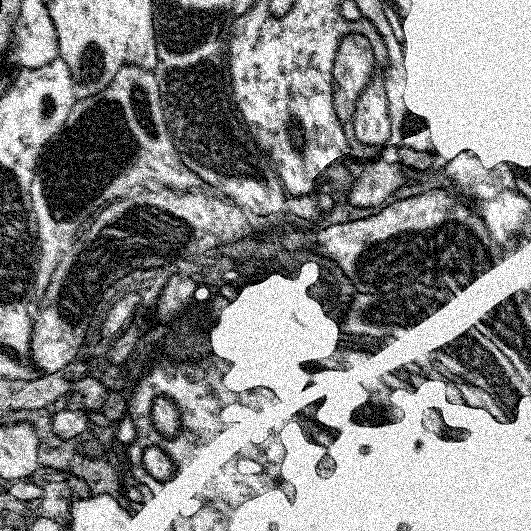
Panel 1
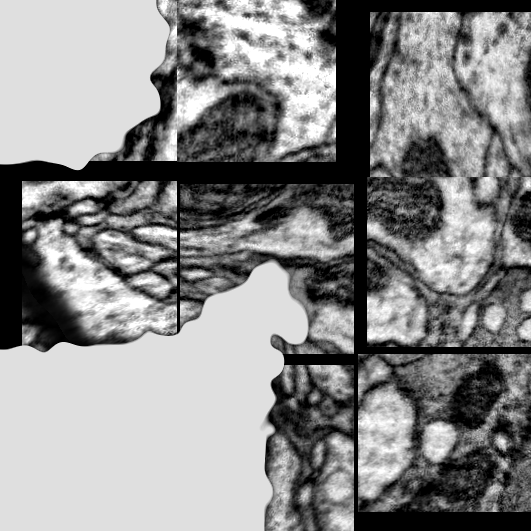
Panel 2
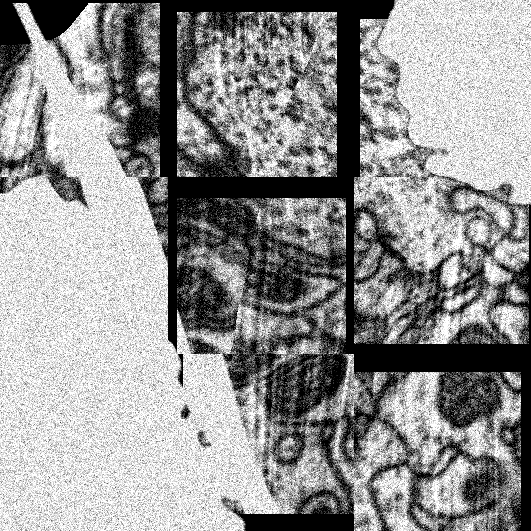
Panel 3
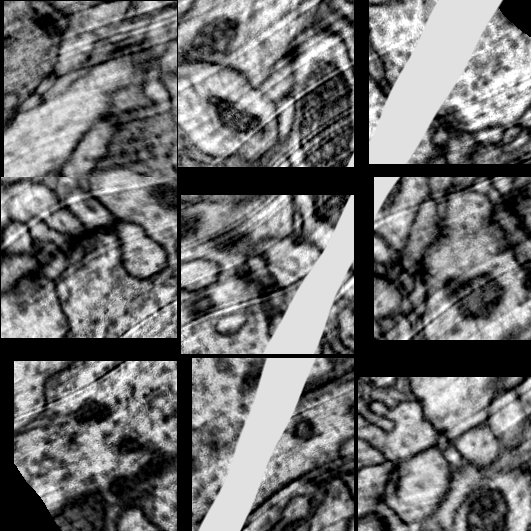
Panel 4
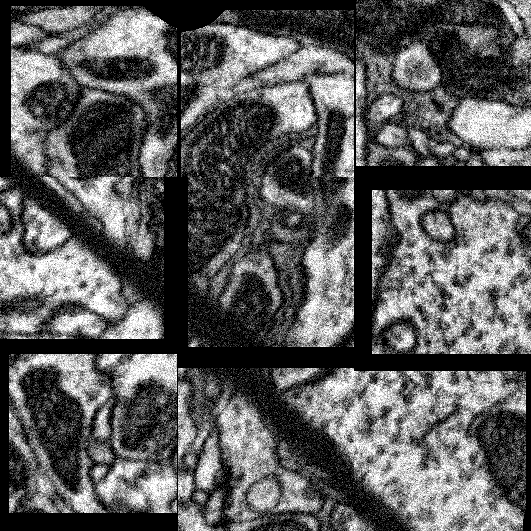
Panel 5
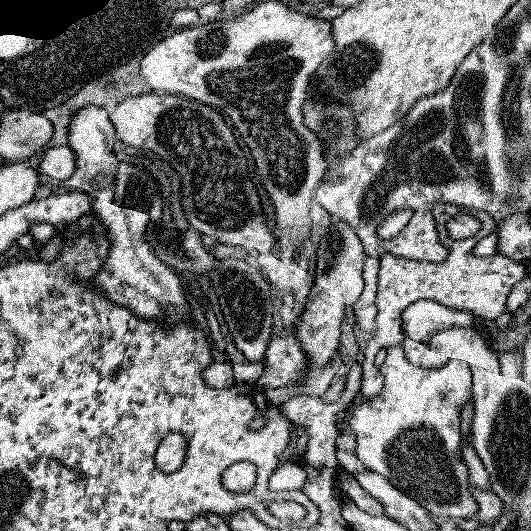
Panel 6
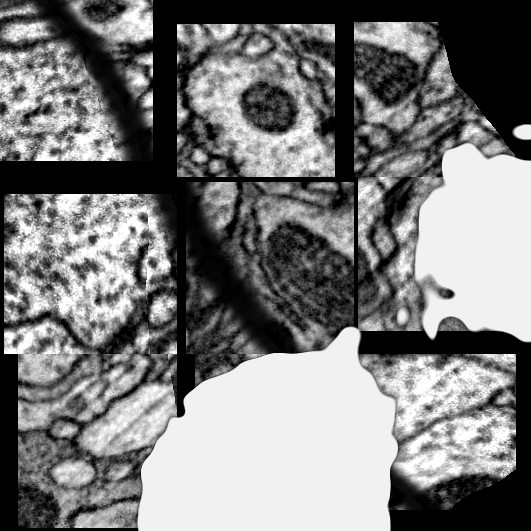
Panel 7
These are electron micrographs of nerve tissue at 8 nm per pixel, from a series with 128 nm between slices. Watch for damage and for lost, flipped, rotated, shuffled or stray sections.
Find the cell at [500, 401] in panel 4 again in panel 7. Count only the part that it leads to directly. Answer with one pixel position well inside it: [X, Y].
[222, 29]

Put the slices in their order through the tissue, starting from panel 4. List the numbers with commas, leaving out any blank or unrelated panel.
4, 7, 2, 3, 6, 5, 1

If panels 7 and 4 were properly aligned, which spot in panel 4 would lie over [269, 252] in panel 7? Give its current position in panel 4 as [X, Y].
[321, 221]

